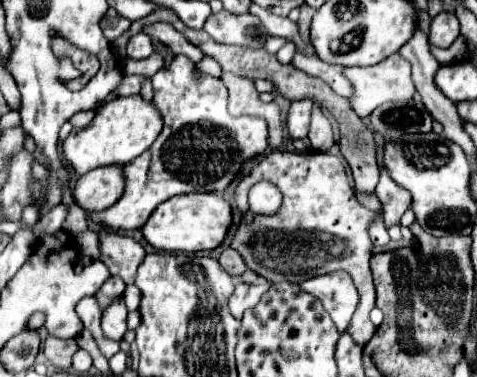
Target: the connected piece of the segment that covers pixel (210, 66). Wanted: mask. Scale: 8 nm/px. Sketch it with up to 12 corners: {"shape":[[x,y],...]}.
{"shape":[[205,55],[195,69],[215,79],[221,77],[221,67]]}

